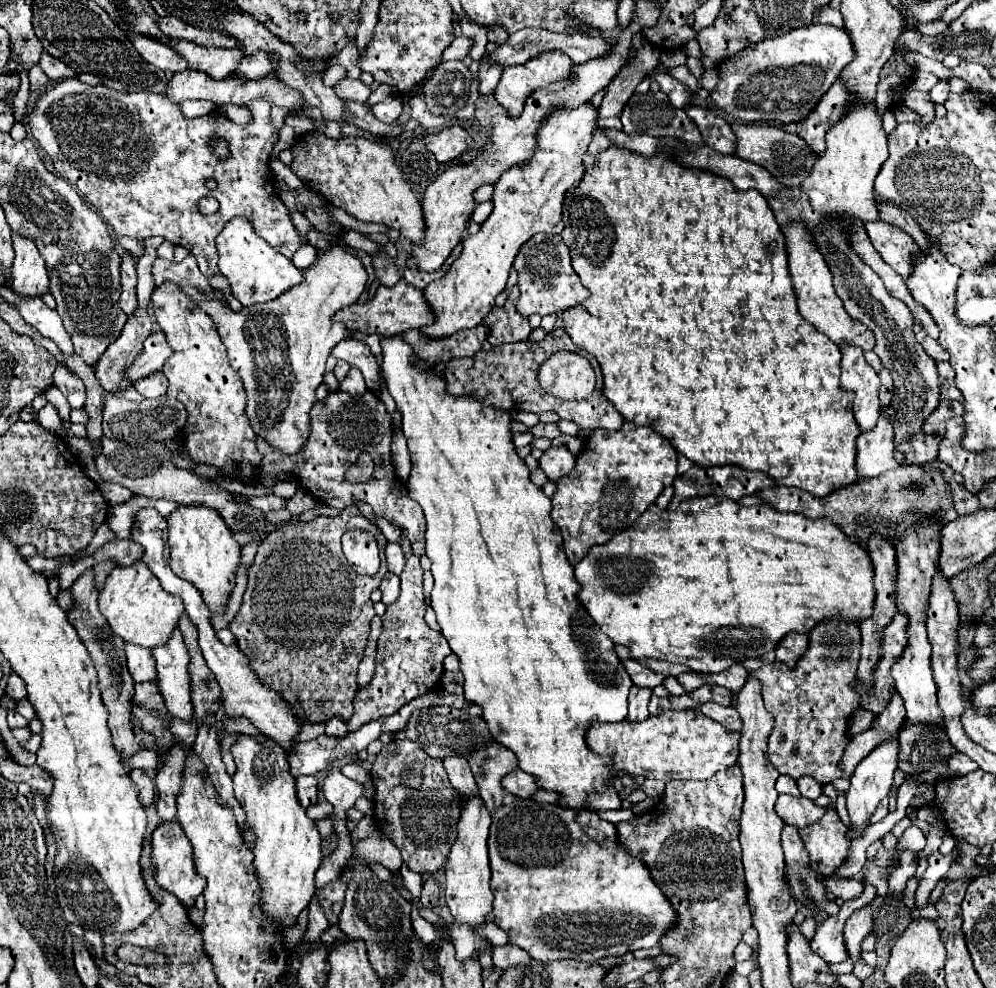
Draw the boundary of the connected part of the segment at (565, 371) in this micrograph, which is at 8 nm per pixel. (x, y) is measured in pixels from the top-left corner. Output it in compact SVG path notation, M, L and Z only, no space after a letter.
M554 352L538 368L538 384L546 394L562 400L586 400L596 386L596 374L588 358L578 352Z

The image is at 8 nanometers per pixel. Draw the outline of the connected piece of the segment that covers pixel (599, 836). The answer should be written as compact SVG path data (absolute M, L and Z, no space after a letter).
M490 744L470 756L470 768L480 788L490 816L490 868L494 892L496 924L508 934L508 942L524 948L538 962L564 958L596 962L608 956L622 956L628 950L654 948L660 936L674 924L676 912L654 884L648 868L626 854L616 842L616 826L598 818L586 808L562 808L560 804L540 804L518 798L502 788L502 776L518 768L514 752L500 744Z

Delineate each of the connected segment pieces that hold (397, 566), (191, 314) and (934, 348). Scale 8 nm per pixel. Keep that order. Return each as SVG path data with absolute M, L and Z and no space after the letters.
M390 544L386 546L386 560L388 560L388 570L394 574L402 574L404 568L404 552L398 544Z
M164 284L162 288L154 288L152 308L154 308L154 316L156 316L158 326L162 328L162 332L168 338L170 348L174 350L174 354L164 364L164 374L170 382L168 396L180 400L186 406L188 416L190 416L186 428L180 434L182 440L186 442L184 446L186 446L190 458L194 462L214 464L214 466L226 470L226 474L230 474L230 476L234 474L236 478L252 476L254 468L258 468L258 464L260 464L260 454L254 446L256 434L254 434L254 430L248 422L248 416L244 412L246 394L244 394L242 380L230 366L230 360L226 356L226 346L222 344L222 338L218 336L214 322L210 320L210 316L206 316L206 312L202 312L202 308L194 308L194 304L190 304L190 296L186 296L178 288L174 288L174 284Z
M916 322L916 326L918 326L918 332L916 332L916 340L924 346L924 350L938 362L938 360L948 360L948 356L946 356L946 352L942 350L942 346L934 340L934 338L930 338L930 336L926 336L926 330L922 328L922 324L918 324Z

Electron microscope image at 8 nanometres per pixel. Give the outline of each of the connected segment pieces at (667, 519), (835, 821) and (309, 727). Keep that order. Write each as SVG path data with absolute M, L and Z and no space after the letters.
M702 496L702 498L688 498L684 500L684 512L682 510L662 510L656 504L652 504L632 528L626 528L612 536L606 544L596 544L590 548L590 552L574 566L576 582L580 584L578 600L586 608L586 612L594 618L598 628L610 636L614 644L622 644L630 650L630 656L634 658L660 658L666 662L678 662L688 666L694 672L724 672L736 662L744 662L746 658L764 656L766 652L774 650L782 636L790 632L810 632L820 620L826 620L834 614L842 614L848 620L862 620L872 614L874 606L874 568L868 552L864 548L858 548L854 540L850 540L838 526L834 526L832 520L820 518L810 520L806 516L798 516L794 512L778 512L770 506L742 506L736 500L724 498L724 496Z
M832 784L824 786L824 794L832 798L828 804L828 812L816 824L802 828L800 836L804 840L806 850L810 852L810 866L824 876L832 876L834 870L846 860L850 842L846 840L846 826L836 814L836 788Z
M304 723L300 734L296 740L297 743L316 739L325 733L325 724L323 723Z

